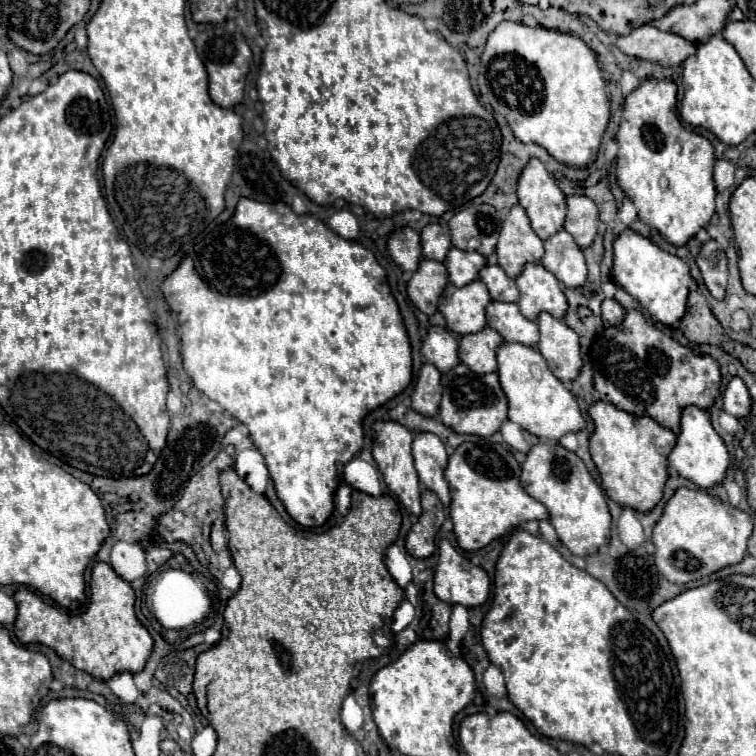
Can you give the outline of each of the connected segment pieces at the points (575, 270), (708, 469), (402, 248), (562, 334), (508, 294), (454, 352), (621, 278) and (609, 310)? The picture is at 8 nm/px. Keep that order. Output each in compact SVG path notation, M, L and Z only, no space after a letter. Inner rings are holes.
M564 229L558 231L556 235L552 235L550 239L544 241L544 257L542 257L542 265L560 281L564 283L566 287L582 287L586 283L586 277L588 277L588 267L586 267L586 259L584 259L584 253L582 249L576 245L576 241L572 239L570 233L566 233Z
M686 407L682 411L680 421L680 433L676 447L672 449L668 457L670 467L674 467L684 479L690 479L700 489L712 489L714 485L720 485L726 477L726 471L730 467L730 453L722 441L722 437L714 431L708 413L704 413L698 407Z
M410 227L394 231L388 239L388 253L402 271L416 271L418 263L422 261L420 233Z
M542 313L538 317L540 327L540 343L538 351L548 361L552 373L568 383L574 381L582 371L582 357L580 357L580 337L572 331L564 321L552 317L550 313Z
M486 265L480 271L480 281L486 283L490 297L494 301L504 301L504 303L516 303L518 301L518 287L514 279L508 279L508 275L502 271L498 265Z
M432 327L428 331L428 337L422 341L422 355L442 373L450 371L450 367L456 367L460 363L456 337L444 327Z
M628 229L614 241L614 277L618 285L628 295L632 295L654 321L674 325L684 317L686 299L692 283L688 265L680 257L662 251L658 245L638 235L636 231Z
M606 299L602 303L602 319L606 321L606 325L618 325L618 323L622 323L624 317L626 317L626 309L620 307L618 301Z

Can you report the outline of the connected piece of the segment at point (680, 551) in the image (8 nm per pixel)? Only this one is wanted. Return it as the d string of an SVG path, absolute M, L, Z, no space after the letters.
M680 487L666 503L662 519L654 527L652 543L656 547L654 561L658 571L672 583L686 585L704 579L724 567L736 565L746 557L746 543L754 531L748 513L728 507L706 491L690 491Z

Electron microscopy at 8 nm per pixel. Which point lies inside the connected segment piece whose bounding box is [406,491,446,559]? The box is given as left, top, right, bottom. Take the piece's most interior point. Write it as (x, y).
(420, 543)

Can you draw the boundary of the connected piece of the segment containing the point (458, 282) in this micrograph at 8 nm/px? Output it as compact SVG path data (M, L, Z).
M452 247L446 259L446 267L450 273L450 283L456 287L464 287L478 279L478 271L488 263L488 259L478 251L462 251Z

